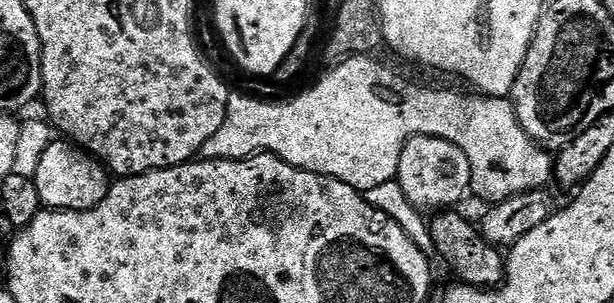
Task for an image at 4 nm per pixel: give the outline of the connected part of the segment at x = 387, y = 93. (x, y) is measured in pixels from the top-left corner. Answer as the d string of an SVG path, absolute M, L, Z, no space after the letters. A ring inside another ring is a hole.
M367 55L349 56L347 59L339 61L335 65L333 72L328 72L309 92L304 92L301 96L293 98L289 104L267 104L264 100L251 100L248 96L229 95L228 109L226 110L226 118L222 122L222 126L218 126L218 131L214 133L214 138L210 138L210 142L206 142L202 156L205 160L246 160L249 156L257 154L271 154L279 156L285 160L290 166L301 168L307 172L314 174L322 174L334 178L338 182L346 182L351 188L357 188L361 194L374 190L374 186L382 186L382 182L390 182L396 179L396 171L398 170L398 162L402 158L402 150L404 143L411 136L437 136L446 142L454 142L454 146L458 146L458 150L462 150L462 154L466 154L466 158L470 162L470 170L472 171L471 195L477 196L480 200L485 200L485 205L495 206L501 204L503 200L509 200L512 196L519 196L521 192L534 192L551 185L554 180L554 156L549 149L541 148L536 141L530 138L530 134L526 134L526 130L522 130L522 126L518 122L515 110L512 109L511 99L503 96L485 96L483 94L475 94L476 96L467 96L464 92L443 92L440 88L423 88L420 84L411 84L408 80L403 80L396 72L391 72L384 64L372 60Z

